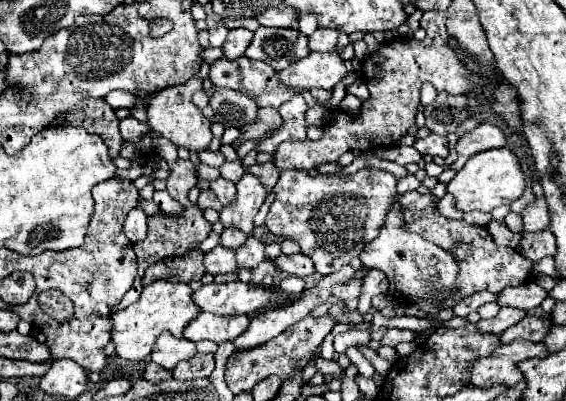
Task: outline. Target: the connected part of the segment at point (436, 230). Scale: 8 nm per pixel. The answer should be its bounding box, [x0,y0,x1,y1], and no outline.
[399,191,533,307]

